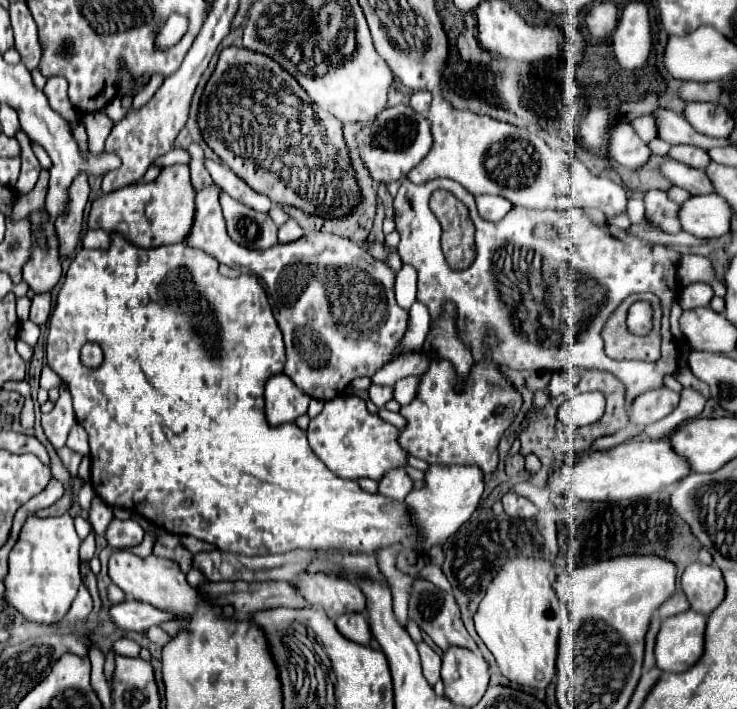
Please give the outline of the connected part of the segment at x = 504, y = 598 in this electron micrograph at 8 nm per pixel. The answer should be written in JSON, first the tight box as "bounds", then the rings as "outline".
{"bounds":[476,557,560,689],"outline":[[[518,557],[506,561],[492,579],[476,615],[476,631],[494,655],[510,685],[546,689],[556,677],[556,645],[560,635],[560,601],[552,589],[550,563]]]}

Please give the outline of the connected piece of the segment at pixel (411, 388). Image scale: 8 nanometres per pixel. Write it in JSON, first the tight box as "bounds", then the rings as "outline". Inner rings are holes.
{"bounds":[394,377,420,405],"outline":[[[420,377],[400,379],[400,381],[394,385],[394,399],[396,399],[400,405],[412,403],[414,397],[416,397],[416,393],[418,393],[418,383],[420,383]]]}

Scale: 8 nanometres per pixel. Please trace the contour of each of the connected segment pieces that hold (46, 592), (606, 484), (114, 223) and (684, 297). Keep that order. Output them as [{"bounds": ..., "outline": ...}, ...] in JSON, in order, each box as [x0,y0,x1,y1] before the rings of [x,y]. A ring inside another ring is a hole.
[{"bounds":[2,513,80,623],"outline":[[[64,513],[62,517],[28,517],[28,521],[24,523],[20,537],[16,541],[16,545],[10,551],[8,557],[8,573],[2,579],[6,591],[4,591],[4,599],[18,611],[22,613],[28,621],[36,621],[36,623],[58,623],[64,619],[64,615],[68,613],[72,601],[78,595],[80,589],[80,537],[74,529],[74,521],[68,513]]]},{"bounds":[548,439,692,501],"outline":[[[630,439],[628,443],[616,445],[608,451],[590,451],[578,457],[572,465],[562,457],[562,467],[548,475],[548,487],[554,493],[578,497],[582,501],[622,501],[632,497],[648,497],[666,485],[678,483],[692,469],[672,449],[666,439]]]},{"bounds":[88,165,196,247],"outline":[[[188,165],[164,167],[156,181],[126,185],[92,201],[88,215],[90,229],[102,227],[104,231],[118,231],[138,247],[160,247],[184,243],[194,221],[196,191],[190,183]]]},{"bounds":[678,283,714,309],"outline":[[[692,283],[682,289],[678,297],[678,305],[682,309],[696,309],[696,307],[706,307],[710,305],[710,299],[714,297],[714,291],[706,283]]]}]

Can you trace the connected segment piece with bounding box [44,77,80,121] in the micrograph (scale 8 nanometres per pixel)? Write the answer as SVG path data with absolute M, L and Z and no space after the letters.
M50 77L48 79L48 87L44 89L44 93L48 95L50 99L50 105L60 113L64 115L66 119L70 121L78 121L80 119L80 111L74 109L68 101L68 85L66 85L66 79L64 77Z

